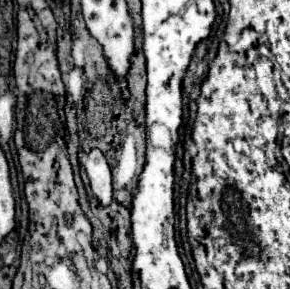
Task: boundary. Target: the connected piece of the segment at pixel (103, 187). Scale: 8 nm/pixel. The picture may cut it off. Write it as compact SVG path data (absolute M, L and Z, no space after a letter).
M92 149L88 153L88 161L84 167L90 179L90 189L94 197L100 201L102 207L110 205L112 203L112 175L110 175L110 165L106 163L102 151Z

